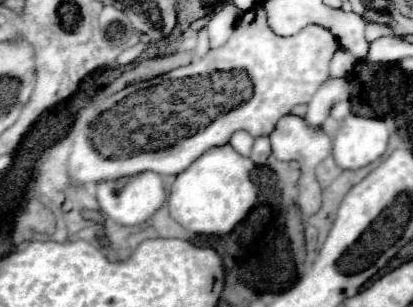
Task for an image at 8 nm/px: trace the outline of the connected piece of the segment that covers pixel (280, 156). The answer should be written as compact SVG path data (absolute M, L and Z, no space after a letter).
M283 116L271 132L271 148L277 160L295 160L303 166L315 166L331 154L331 138L319 130L307 130L307 122L299 116Z

